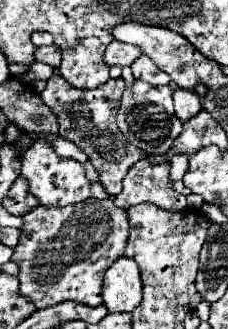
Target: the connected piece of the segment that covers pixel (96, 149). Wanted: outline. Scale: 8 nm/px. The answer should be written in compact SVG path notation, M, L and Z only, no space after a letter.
M54 74L44 92L40 94L44 104L58 118L58 134L66 140L72 140L82 152L88 154L88 160L100 174L100 182L110 196L116 196L122 190L122 180L126 172L142 158L142 152L136 150L130 142L124 140L122 132L116 126L116 110L120 106L120 96L124 90L124 78L110 78L100 88L80 92L72 88L60 74Z

